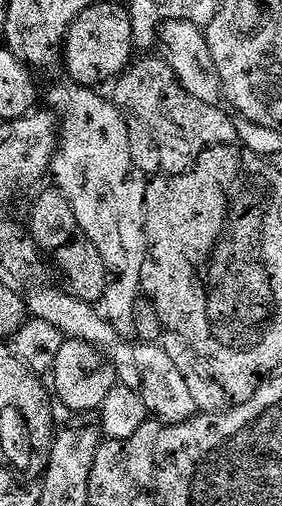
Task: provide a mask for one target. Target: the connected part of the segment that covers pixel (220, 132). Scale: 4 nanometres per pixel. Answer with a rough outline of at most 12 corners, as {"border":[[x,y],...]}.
{"border":[[163,57],[111,84],[140,171],[173,175],[237,142],[223,106],[186,93]]}

